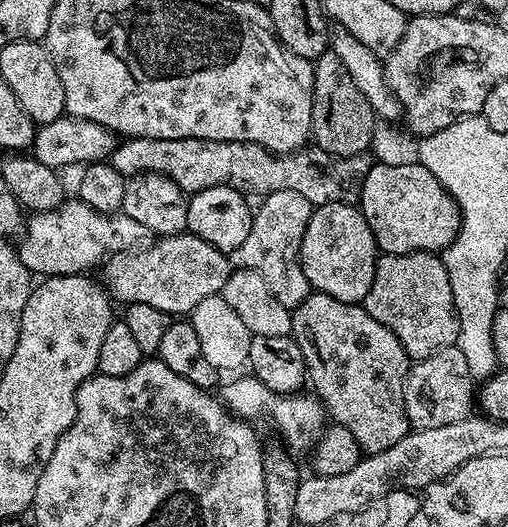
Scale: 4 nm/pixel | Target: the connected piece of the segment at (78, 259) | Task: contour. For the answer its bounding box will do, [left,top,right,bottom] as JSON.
[16,197,148,276]

